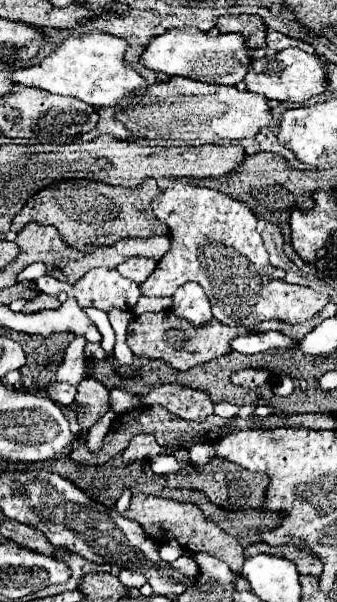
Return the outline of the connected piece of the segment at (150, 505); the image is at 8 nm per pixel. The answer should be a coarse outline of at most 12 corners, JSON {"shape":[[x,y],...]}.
{"shape":[[131,497],[123,517],[159,543],[241,573],[245,549],[191,503]]}

